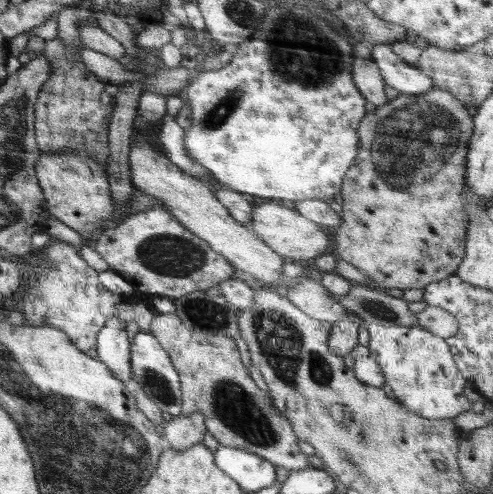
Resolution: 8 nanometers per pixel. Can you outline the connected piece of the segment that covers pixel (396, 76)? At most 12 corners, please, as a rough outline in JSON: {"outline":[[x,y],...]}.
{"outline":[[390,44],[370,46],[389,89],[417,95],[435,89]]}

